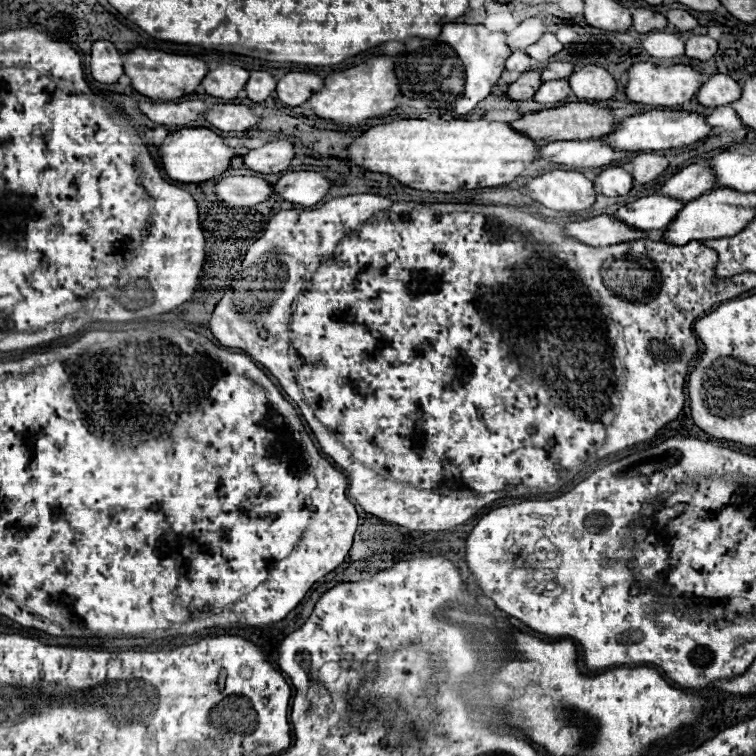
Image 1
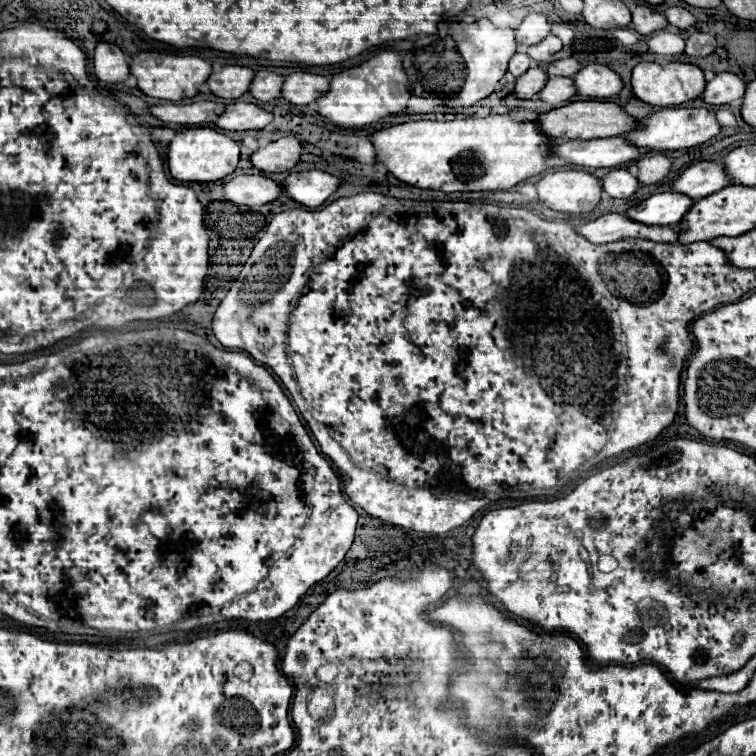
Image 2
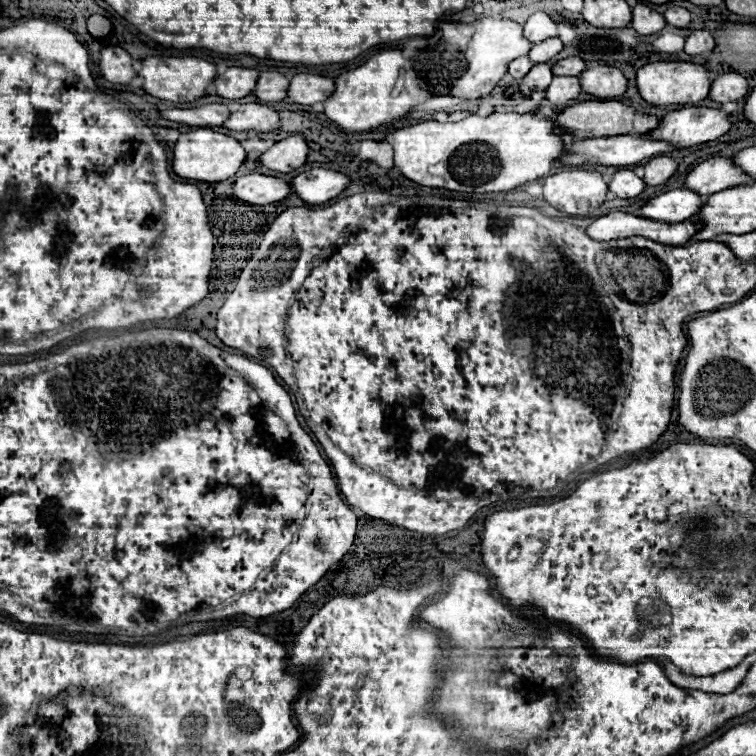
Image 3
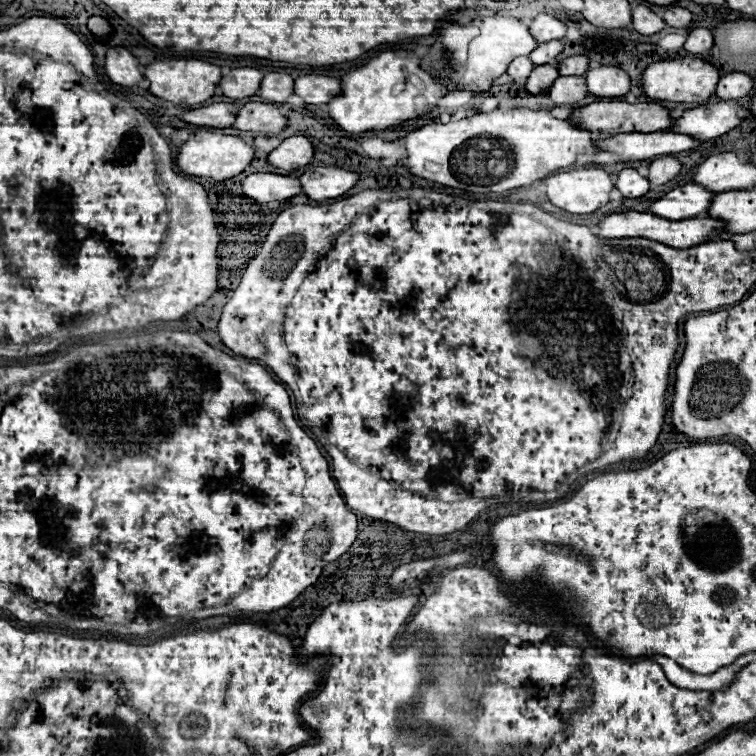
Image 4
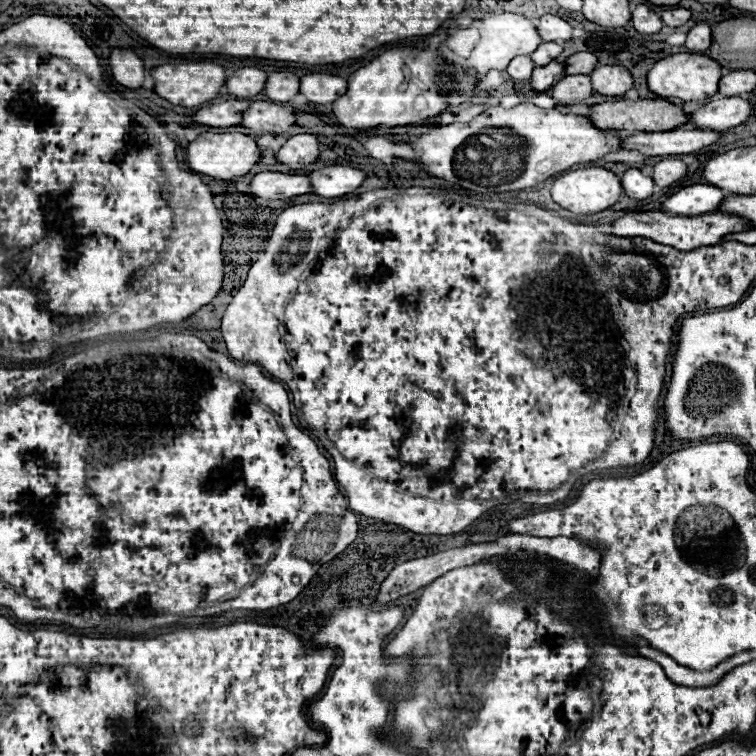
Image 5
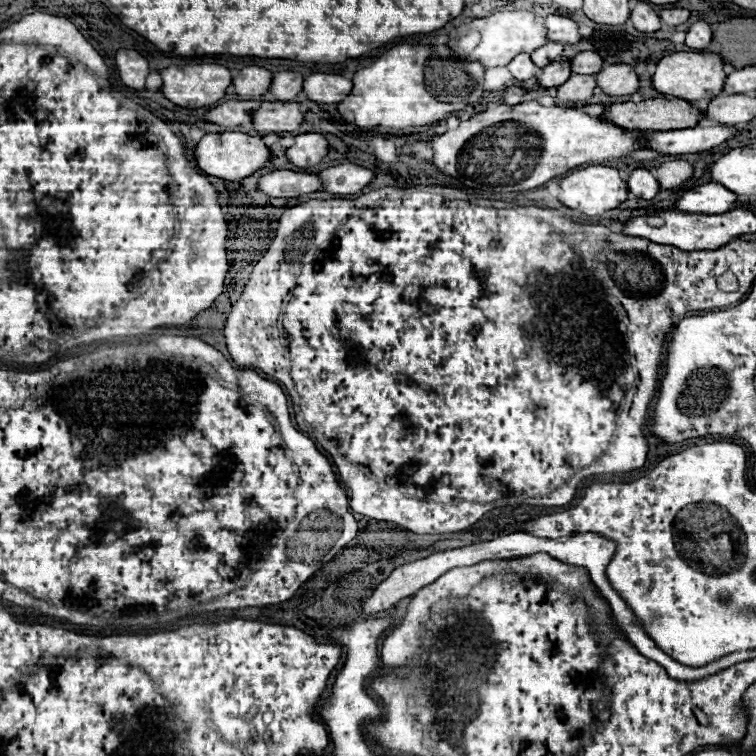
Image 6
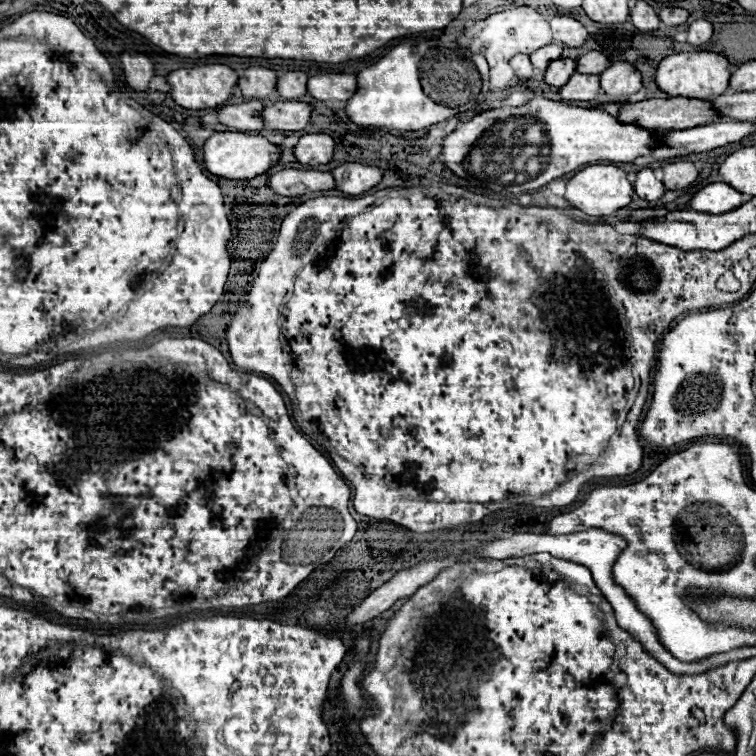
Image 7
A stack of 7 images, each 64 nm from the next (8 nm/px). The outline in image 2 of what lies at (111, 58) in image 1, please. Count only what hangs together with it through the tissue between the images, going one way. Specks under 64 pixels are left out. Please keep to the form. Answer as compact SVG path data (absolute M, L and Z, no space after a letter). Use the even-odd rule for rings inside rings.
M100 42L94 54L94 72L104 82L124 82L130 76L128 56L116 44Z

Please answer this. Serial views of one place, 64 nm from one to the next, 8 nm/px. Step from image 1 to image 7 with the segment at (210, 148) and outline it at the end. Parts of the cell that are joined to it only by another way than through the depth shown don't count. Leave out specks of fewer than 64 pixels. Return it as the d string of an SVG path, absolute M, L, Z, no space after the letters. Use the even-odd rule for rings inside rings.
M218 132L204 144L204 164L208 172L232 180L252 180L274 168L280 156L280 146L268 142L264 136L250 136L244 132Z

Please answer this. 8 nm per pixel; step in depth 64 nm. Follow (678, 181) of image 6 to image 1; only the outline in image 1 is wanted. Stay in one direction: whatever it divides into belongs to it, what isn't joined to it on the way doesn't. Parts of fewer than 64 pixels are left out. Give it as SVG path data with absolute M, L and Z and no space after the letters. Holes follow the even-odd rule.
M644 152L632 158L632 168L634 168L634 180L638 184L646 184L646 182L656 180L668 168L668 160L658 154Z

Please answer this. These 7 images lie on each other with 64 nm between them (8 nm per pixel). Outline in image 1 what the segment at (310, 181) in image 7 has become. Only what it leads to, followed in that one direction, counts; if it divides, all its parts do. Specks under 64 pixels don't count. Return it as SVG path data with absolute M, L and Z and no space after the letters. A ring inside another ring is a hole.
M230 176L216 184L216 194L230 208L250 208L266 202L274 190L260 176Z

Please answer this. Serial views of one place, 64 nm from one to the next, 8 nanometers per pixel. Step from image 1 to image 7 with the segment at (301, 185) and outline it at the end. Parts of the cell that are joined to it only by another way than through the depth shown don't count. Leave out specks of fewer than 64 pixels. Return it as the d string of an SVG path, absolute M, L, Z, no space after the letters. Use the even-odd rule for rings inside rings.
M346 162L338 166L336 170L332 170L332 176L340 192L362 194L374 188L384 178L384 170L376 166L362 166L356 162Z

